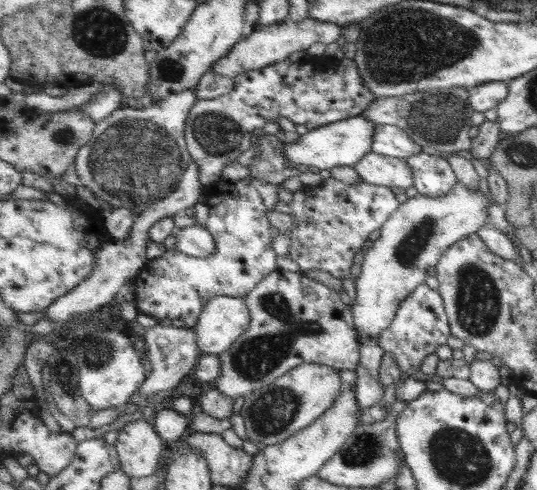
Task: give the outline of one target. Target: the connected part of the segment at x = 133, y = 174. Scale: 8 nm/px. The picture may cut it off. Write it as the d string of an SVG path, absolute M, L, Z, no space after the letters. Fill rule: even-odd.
M191 87L171 93L157 103L145 103L143 109L117 109L111 117L97 123L93 139L77 155L75 167L79 179L97 197L109 197L113 203L129 209L135 205L147 209L173 195L193 163L185 139L185 125L197 101L197 87Z

